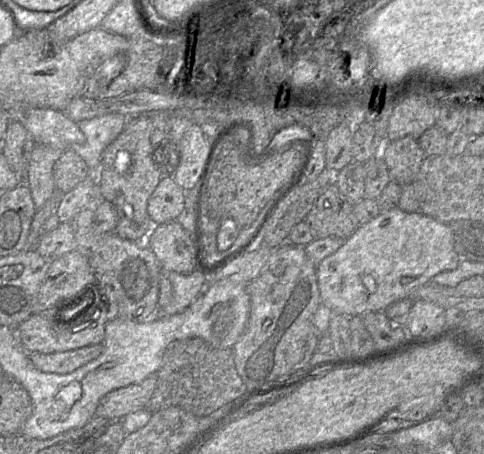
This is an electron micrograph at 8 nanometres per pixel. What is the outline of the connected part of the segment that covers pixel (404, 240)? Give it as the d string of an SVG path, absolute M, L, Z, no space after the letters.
M397 206L381 211L374 219L359 225L355 233L335 253L316 266L320 302L334 314L347 317L384 312L393 303L410 298L417 288L441 272L456 269L460 261L461 257L454 248L454 237L448 224L420 211L406 212Z

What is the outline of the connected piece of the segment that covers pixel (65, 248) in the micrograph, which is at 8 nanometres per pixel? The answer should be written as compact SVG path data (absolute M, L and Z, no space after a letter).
M60 223L40 237L35 249L41 256L50 260L76 250L75 236L70 223Z

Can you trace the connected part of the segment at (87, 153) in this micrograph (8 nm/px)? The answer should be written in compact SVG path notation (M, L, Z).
M111 113L77 122L85 135L84 144L72 144L69 149L76 152L87 164L90 171L97 170L103 150L123 131L128 117Z

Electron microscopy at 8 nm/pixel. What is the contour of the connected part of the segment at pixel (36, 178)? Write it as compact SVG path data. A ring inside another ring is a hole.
M35 144L28 164L25 183L29 187L36 210L55 195L53 167L63 151Z

